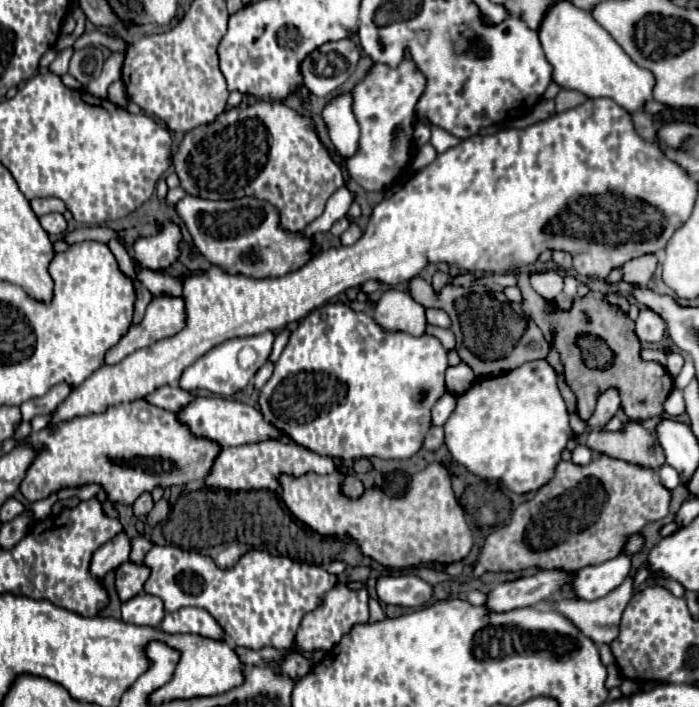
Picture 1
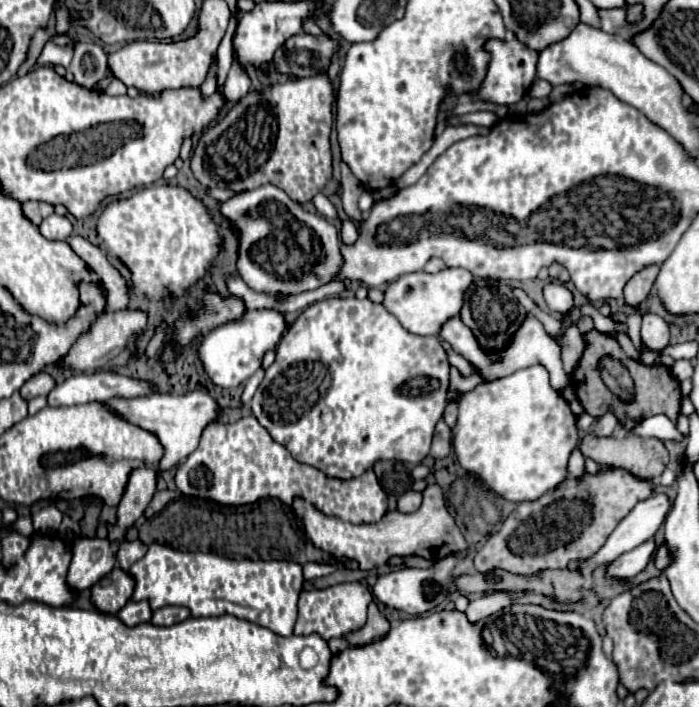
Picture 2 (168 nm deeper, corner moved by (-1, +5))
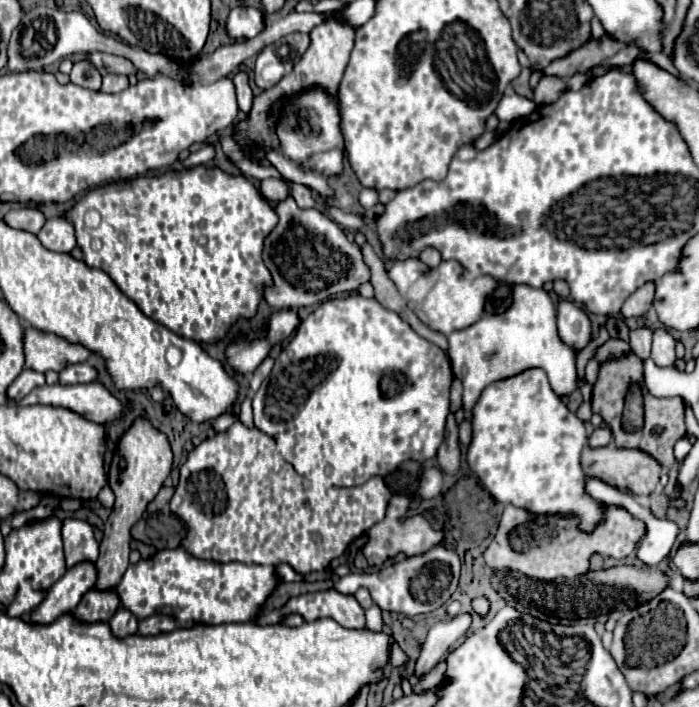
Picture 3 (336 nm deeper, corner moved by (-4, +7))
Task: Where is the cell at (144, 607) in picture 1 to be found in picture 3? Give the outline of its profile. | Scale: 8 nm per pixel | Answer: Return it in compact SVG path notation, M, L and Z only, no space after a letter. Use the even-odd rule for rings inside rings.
M120 607L116 615L110 619L110 627L114 629L116 637L128 637L130 633L138 631L138 617L132 611Z

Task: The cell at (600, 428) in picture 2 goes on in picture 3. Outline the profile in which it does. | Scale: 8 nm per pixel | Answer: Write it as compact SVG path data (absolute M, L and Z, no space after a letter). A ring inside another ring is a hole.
M602 425L602 427L594 429L594 433L592 433L590 439L588 439L588 445L592 445L592 447L602 447L602 445L608 445L610 439L612 439L612 431L610 431L606 425Z

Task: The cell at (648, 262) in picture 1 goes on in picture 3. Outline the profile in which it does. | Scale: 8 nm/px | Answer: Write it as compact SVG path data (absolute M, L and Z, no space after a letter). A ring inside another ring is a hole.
M648 281L642 287L638 287L624 303L622 307L622 315L624 317L640 317L648 311L648 307L652 305L654 299L654 283Z

